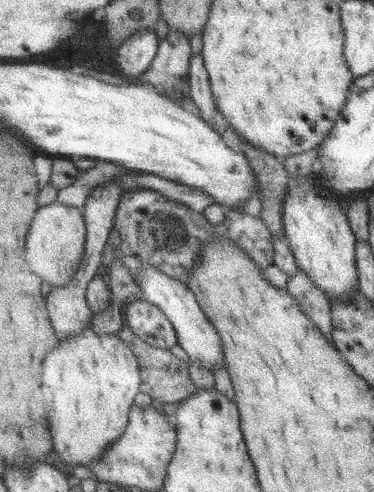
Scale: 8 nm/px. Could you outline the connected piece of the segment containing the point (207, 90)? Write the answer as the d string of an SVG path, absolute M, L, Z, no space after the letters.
M203 51L197 53L192 60L192 67L190 70L190 92L189 97L198 105L203 116L219 131L225 134L225 129L220 128L216 122L217 110L217 97L215 97L213 84L211 81L211 73L207 69L207 61Z

